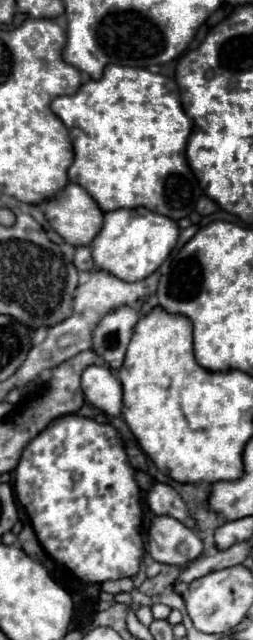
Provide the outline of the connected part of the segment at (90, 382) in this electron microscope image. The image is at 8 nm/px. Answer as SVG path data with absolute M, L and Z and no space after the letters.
M90 365L82 373L82 391L94 407L102 409L106 415L120 417L120 413L122 413L122 385L108 367Z

